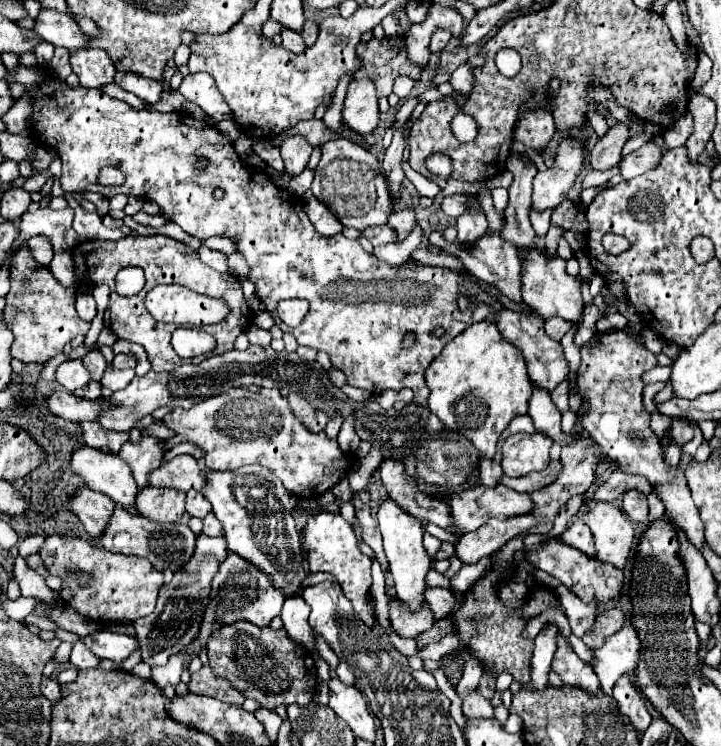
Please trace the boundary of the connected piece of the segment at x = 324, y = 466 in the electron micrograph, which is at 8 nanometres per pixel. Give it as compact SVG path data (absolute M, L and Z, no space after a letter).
M233 387L191 409L173 409L163 417L163 425L175 433L163 441L165 449L189 441L205 451L199 461L201 467L211 471L235 471L241 465L261 465L281 479L287 491L299 497L313 497L317 491L325 493L347 475L353 461L353 455L345 455L335 439L329 439L325 433L309 433L293 417L279 389L261 387L259 393L251 393Z

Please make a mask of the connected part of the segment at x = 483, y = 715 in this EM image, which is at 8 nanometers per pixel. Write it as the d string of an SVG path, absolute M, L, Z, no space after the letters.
M471 693L463 699L463 715L467 719L493 719L493 707L487 699L477 693Z

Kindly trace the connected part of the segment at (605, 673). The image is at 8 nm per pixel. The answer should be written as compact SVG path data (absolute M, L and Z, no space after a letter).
M627 623L621 631L607 639L607 643L595 649L593 671L601 681L605 695L612 697L613 685L619 675L627 671L635 671L635 663L639 663L641 655L641 639L639 633Z

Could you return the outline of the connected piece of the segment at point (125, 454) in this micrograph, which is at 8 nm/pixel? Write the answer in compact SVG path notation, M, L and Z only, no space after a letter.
M141 437L141 441L137 445L125 443L117 455L131 467L137 487L145 489L145 487L149 487L151 471L161 465L163 453L165 453L165 449L161 447L161 439Z

